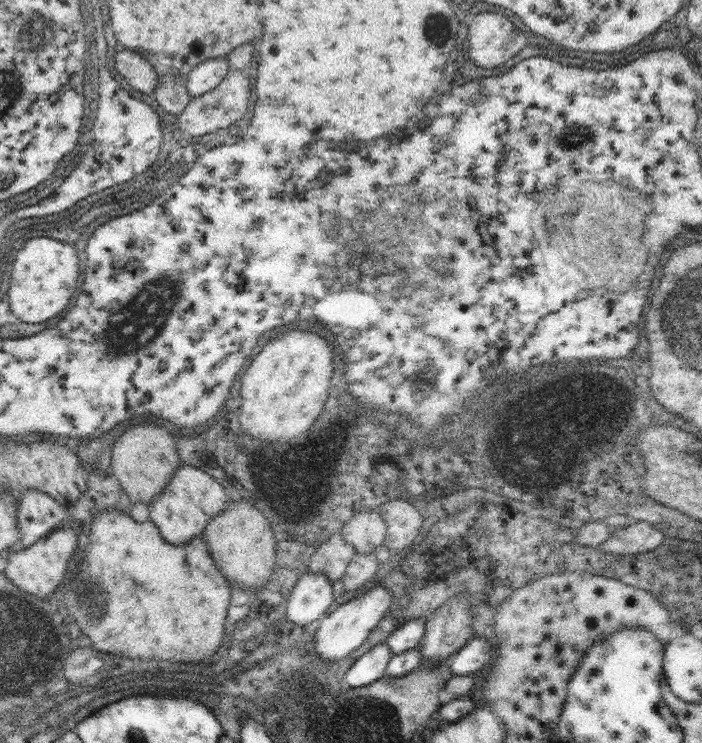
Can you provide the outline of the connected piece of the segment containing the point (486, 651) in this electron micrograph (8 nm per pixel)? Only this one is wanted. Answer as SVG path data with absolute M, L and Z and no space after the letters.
M469 638L469 642L459 652L455 652L453 656L447 658L449 672L451 672L451 676L473 674L491 662L491 654L493 654L493 650L491 650L489 642Z

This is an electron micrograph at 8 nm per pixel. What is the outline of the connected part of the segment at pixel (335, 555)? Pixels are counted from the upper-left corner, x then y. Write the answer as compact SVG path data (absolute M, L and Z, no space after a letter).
M331 534L327 542L323 542L315 554L309 558L309 574L325 574L329 582L337 582L345 576L347 564L353 560L355 550L341 540L341 534Z

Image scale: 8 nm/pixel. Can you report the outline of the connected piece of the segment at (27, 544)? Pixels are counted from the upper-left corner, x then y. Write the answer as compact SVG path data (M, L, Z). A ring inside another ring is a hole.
M27 490L17 508L17 524L21 534L21 548L31 548L59 524L69 524L71 512L67 506L61 506L49 494L39 490Z

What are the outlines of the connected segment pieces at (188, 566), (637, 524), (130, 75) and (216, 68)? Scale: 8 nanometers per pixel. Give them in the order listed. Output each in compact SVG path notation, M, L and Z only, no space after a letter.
M107 510L91 522L89 546L79 572L73 574L65 592L65 606L93 648L115 656L201 662L207 660L225 640L225 618L231 600L231 586L211 560L207 544L197 538L185 546L169 546L161 540L155 522L133 522L129 514Z
M631 520L629 526L609 528L609 538L597 548L611 556L643 554L657 548L663 542L663 534L651 524L651 520Z
M121 48L115 54L115 70L119 76L123 76L129 82L133 90L143 92L147 96L153 94L159 84L159 76L145 58Z
M215 58L197 64L189 76L185 76L185 86L191 98L203 96L209 90L213 90L229 72L229 62L227 58Z

